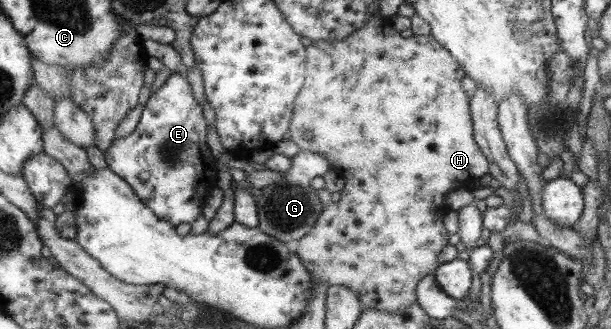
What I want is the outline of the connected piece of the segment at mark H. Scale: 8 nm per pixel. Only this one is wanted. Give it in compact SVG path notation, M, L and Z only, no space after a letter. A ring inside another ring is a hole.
M372 17L370 21L362 29L358 30L356 33L352 33L350 36L346 36L344 40L316 40L312 42L312 45L309 46L306 50L306 64L307 64L307 73L305 76L305 83L303 87L300 89L299 96L295 100L294 110L292 120L290 122L290 138L293 140L300 149L308 150L310 152L317 152L320 156L323 156L330 165L332 171L336 174L340 174L340 176L344 179L344 186L341 188L341 197L338 202L332 202L326 204L321 212L321 215L318 217L314 228L307 235L302 237L299 240L299 245L297 247L297 251L295 252L301 262L304 262L304 266L311 272L311 276L315 276L318 280L322 282L327 282L328 286L344 286L349 288L350 290L355 292L355 295L358 296L358 300L360 300L361 304L364 306L363 311L367 310L367 308L379 308L382 312L400 312L401 308L408 306L409 304L414 304L417 302L417 286L418 283L429 274L433 274L433 272L437 269L438 266L438 254L446 244L448 244L448 239L450 234L446 231L444 227L443 218L450 212L451 208L447 203L447 196L454 190L458 189L466 189L470 188L470 186L474 183L478 178L482 178L485 174L489 172L489 162L488 159L484 156L484 153L479 149L478 144L474 140L474 132L473 132L473 121L471 118L470 105L468 94L462 89L462 78L466 76L463 68L458 65L458 62L442 47L437 40L431 35L412 35L411 37L404 38L400 33L398 33L392 27L392 22L388 18L383 17Z

